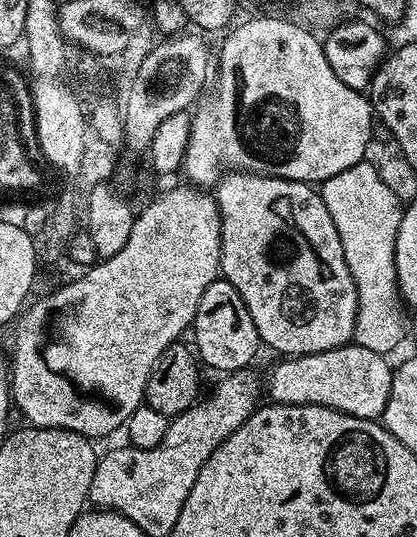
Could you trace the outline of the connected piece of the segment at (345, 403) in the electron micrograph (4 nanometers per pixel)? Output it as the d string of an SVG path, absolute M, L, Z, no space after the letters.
M351 342L340 348L279 360L282 361L270 372L269 399L273 403L328 406L365 420L378 420L384 414L384 406L388 406L394 373L381 352Z

